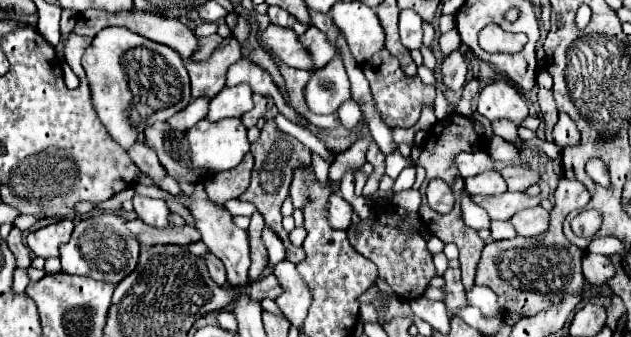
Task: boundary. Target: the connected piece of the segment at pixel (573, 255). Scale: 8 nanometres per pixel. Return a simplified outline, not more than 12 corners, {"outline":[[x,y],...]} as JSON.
{"outline":[[561,178],[547,232],[485,244],[477,286],[505,314],[535,316],[587,292],[565,216],[589,192]]}

